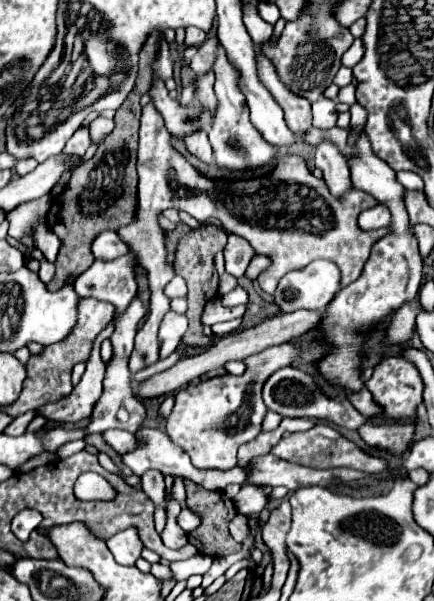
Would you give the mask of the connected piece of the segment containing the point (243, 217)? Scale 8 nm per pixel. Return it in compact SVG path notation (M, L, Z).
M152 101L146 107L142 107L140 145L138 145L138 177L140 177L140 183L138 183L136 215L134 215L134 219L126 227L118 229L120 237L124 237L124 241L128 241L130 251L132 253L140 253L140 265L144 269L148 269L148 281L150 281L150 291L152 291L146 323L136 333L134 348L130 355L130 371L132 373L137 373L140 369L144 369L160 360L158 331L164 315L170 311L170 299L164 295L164 287L176 275L174 273L174 265L168 263L168 259L166 259L168 251L166 251L165 246L165 232L160 227L160 223L158 223L158 215L162 211L166 211L168 207L178 207L178 209L196 211L196 213L202 211L202 219L216 217L216 219L220 219L224 223L224 227L230 233L236 233L236 235L244 237L244 239L248 239L248 243L254 247L254 251L258 255L270 257L272 259L272 267L268 267L258 277L258 283L260 283L262 291L266 291L268 295L274 295L278 281L286 273L290 273L294 269L304 269L308 263L312 263L316 259L328 259L328 261L334 261L336 265L340 265L342 277L344 277L344 285L350 285L350 283L354 283L360 277L360 273L362 273L362 269L364 269L364 265L366 265L366 261L370 257L370 253L358 253L356 251L358 249L358 241L354 241L354 225L356 225L356 219L358 219L360 211L380 205L380 201L376 201L372 195L352 187L352 189L348 189L344 193L344 197L332 197L332 193L328 191L328 185L322 179L316 179L306 169L304 159L298 157L298 155L284 155L284 157L280 157L276 169L268 177L250 179L250 181L236 181L236 183L230 183L230 181L214 181L212 183L210 179L202 177L172 147L168 131L164 129L164 119L160 117L160 113L156 111Z

